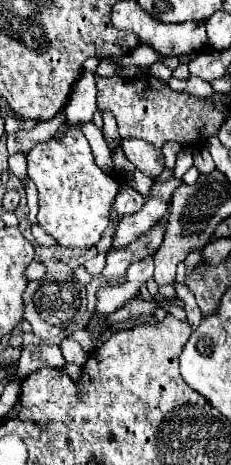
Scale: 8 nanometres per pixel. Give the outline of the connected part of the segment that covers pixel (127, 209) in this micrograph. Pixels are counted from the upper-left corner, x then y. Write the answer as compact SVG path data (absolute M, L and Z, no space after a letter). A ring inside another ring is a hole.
M123 181L123 191L127 191L127 195L119 195L115 199L113 211L117 215L135 215L145 205L145 199L131 185L127 185L125 181Z

